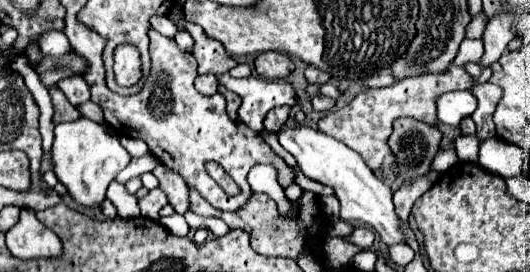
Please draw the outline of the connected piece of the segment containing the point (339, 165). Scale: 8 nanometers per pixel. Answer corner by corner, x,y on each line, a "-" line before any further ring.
297,124
295,128
285,126
279,132
279,144
295,156
299,170
307,178
335,190
335,196
341,202
341,220
359,220
363,224
369,224
387,246
407,244
407,238
403,234
403,220
395,214
395,206
391,202
393,190
371,172
371,168
359,154
355,154
355,150
351,150
347,144
341,144
337,138
303,124

